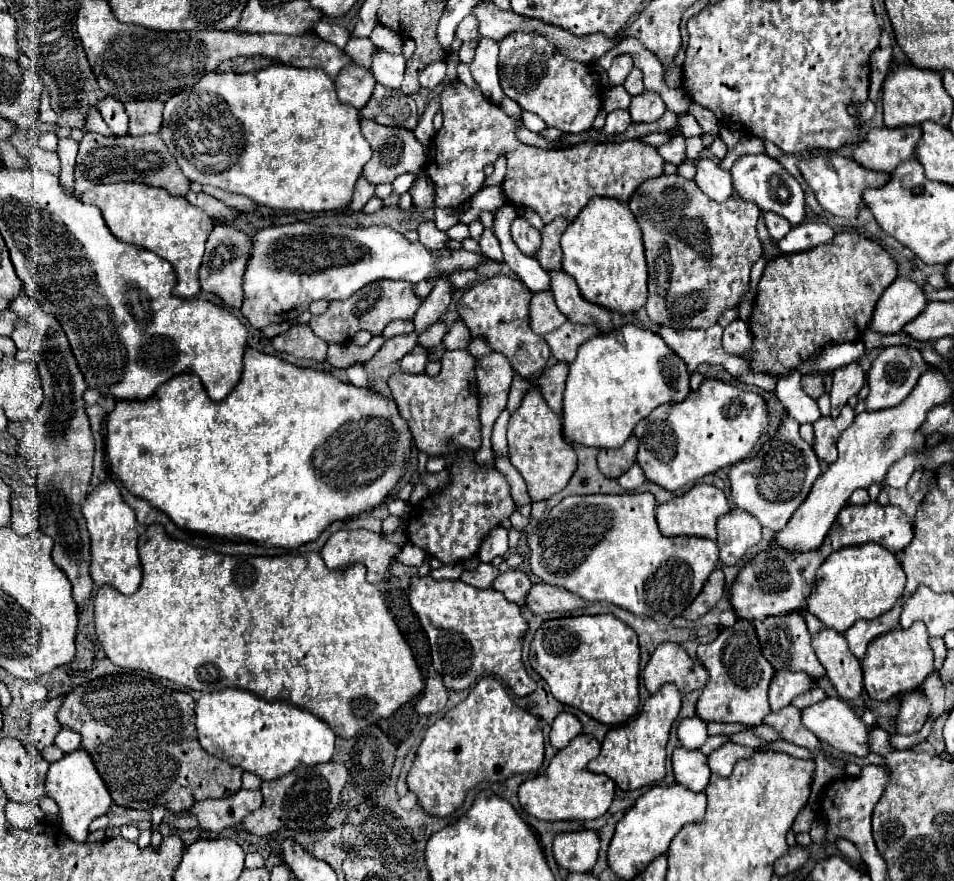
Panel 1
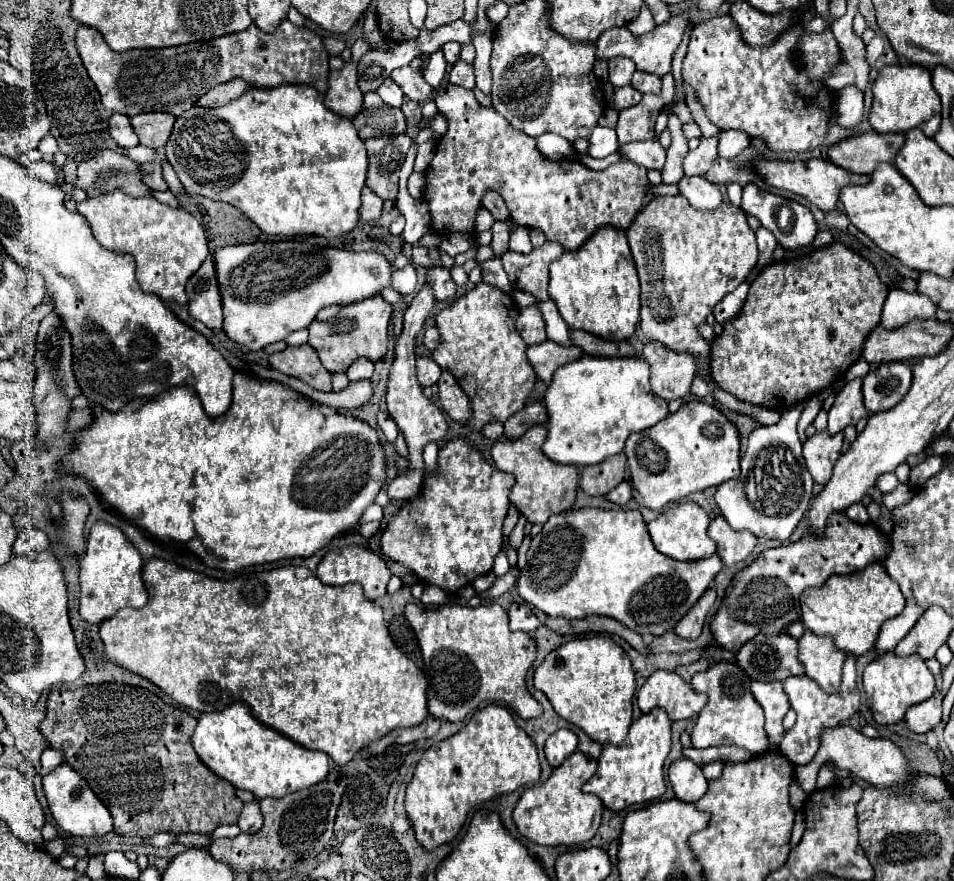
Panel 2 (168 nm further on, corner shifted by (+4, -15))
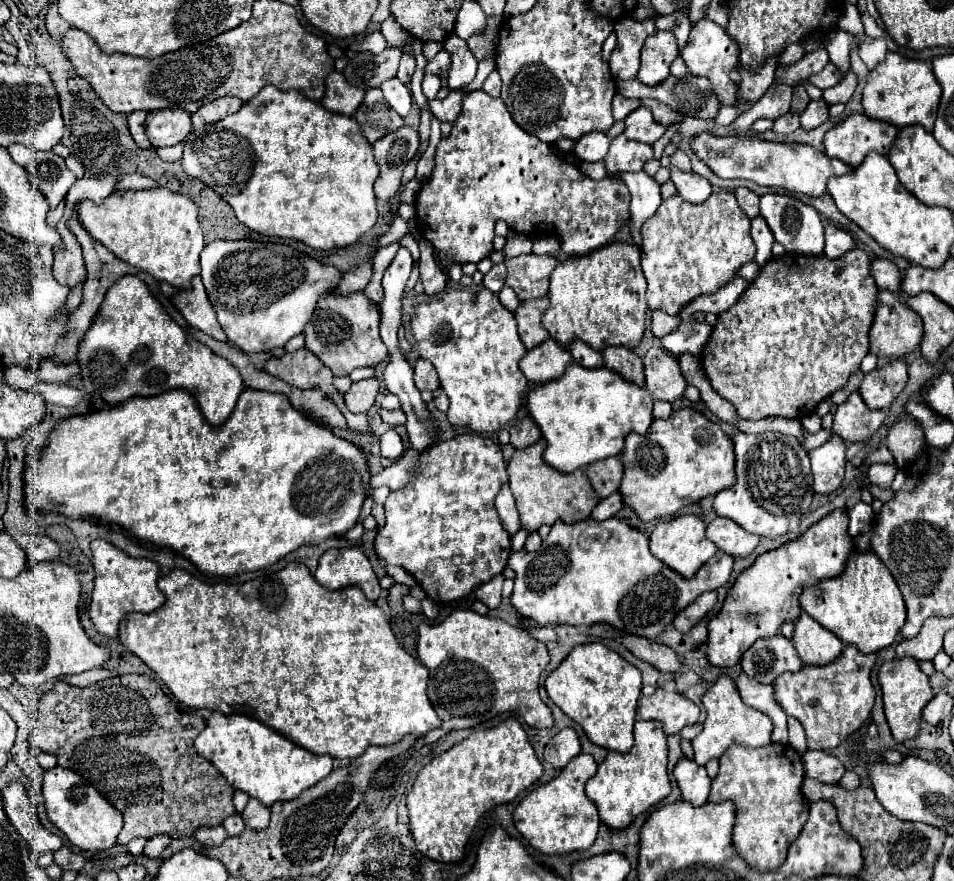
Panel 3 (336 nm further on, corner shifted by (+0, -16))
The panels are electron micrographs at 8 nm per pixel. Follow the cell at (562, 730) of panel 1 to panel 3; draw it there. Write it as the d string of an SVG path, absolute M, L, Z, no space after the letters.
M563 728L559 734L555 734L551 738L551 742L545 746L545 760L561 770L565 768L565 764L575 758L581 752L581 744L577 738L577 732L573 728Z

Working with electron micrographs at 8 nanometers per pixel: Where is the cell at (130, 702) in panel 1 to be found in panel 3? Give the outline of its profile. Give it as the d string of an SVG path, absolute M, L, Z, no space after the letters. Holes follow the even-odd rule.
M127 674L105 678L85 688L59 682L41 696L37 708L39 716L31 728L29 744L53 754L59 766L89 778L101 796L123 814L125 824L117 838L119 844L127 844L137 836L153 838L155 834L169 834L171 838L193 836L199 826L221 826L227 816L237 814L233 806L233 786L213 768L213 764L201 758L193 746L195 736L205 728L205 720L199 714L181 712L153 678ZM131 776L137 776L137 782L133 780L123 786ZM141 776L159 776L159 784L153 782L145 786L139 780Z

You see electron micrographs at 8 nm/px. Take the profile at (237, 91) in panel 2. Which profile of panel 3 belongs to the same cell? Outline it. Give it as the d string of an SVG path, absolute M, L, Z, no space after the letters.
M223 96L223 98L217 98L205 106L201 106L195 114L191 114L191 120L193 120L193 128L199 128L199 126L205 126L205 124L213 124L221 118L225 118L227 114L231 112L237 112L241 108L241 100L235 98L235 96Z

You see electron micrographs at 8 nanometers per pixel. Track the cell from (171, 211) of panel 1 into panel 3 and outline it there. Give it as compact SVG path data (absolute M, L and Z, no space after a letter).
M167 188L143 190L143 192L117 190L103 204L93 204L91 200L83 200L79 204L79 216L81 216L81 224L85 224L85 228L89 228L89 234L95 236L97 240L101 240L101 244L105 244L105 248L109 248L123 262L127 262L143 272L149 272L155 280L165 280L175 288L189 290L191 276L201 272L199 254L205 248L205 242L203 242L203 232L199 226L197 206L187 196L173 194Z

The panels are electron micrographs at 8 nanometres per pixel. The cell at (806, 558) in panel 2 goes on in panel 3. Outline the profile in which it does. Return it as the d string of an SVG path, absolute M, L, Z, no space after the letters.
M833 510L797 540L785 542L781 548L757 556L753 566L745 568L737 576L735 584L727 592L721 612L709 622L707 658L713 666L735 666L755 640L775 636L785 622L795 624L795 620L801 616L801 592L843 574L855 548L855 542L847 532L847 524L847 512Z

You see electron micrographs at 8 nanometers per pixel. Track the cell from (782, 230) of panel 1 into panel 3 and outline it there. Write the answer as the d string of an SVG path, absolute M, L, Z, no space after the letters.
M761 216L751 220L751 236L753 236L753 242L757 246L755 262L759 266L763 266L771 258L771 248L775 244L775 238L773 238L773 232L769 230L769 226L765 224L765 220L761 220Z

